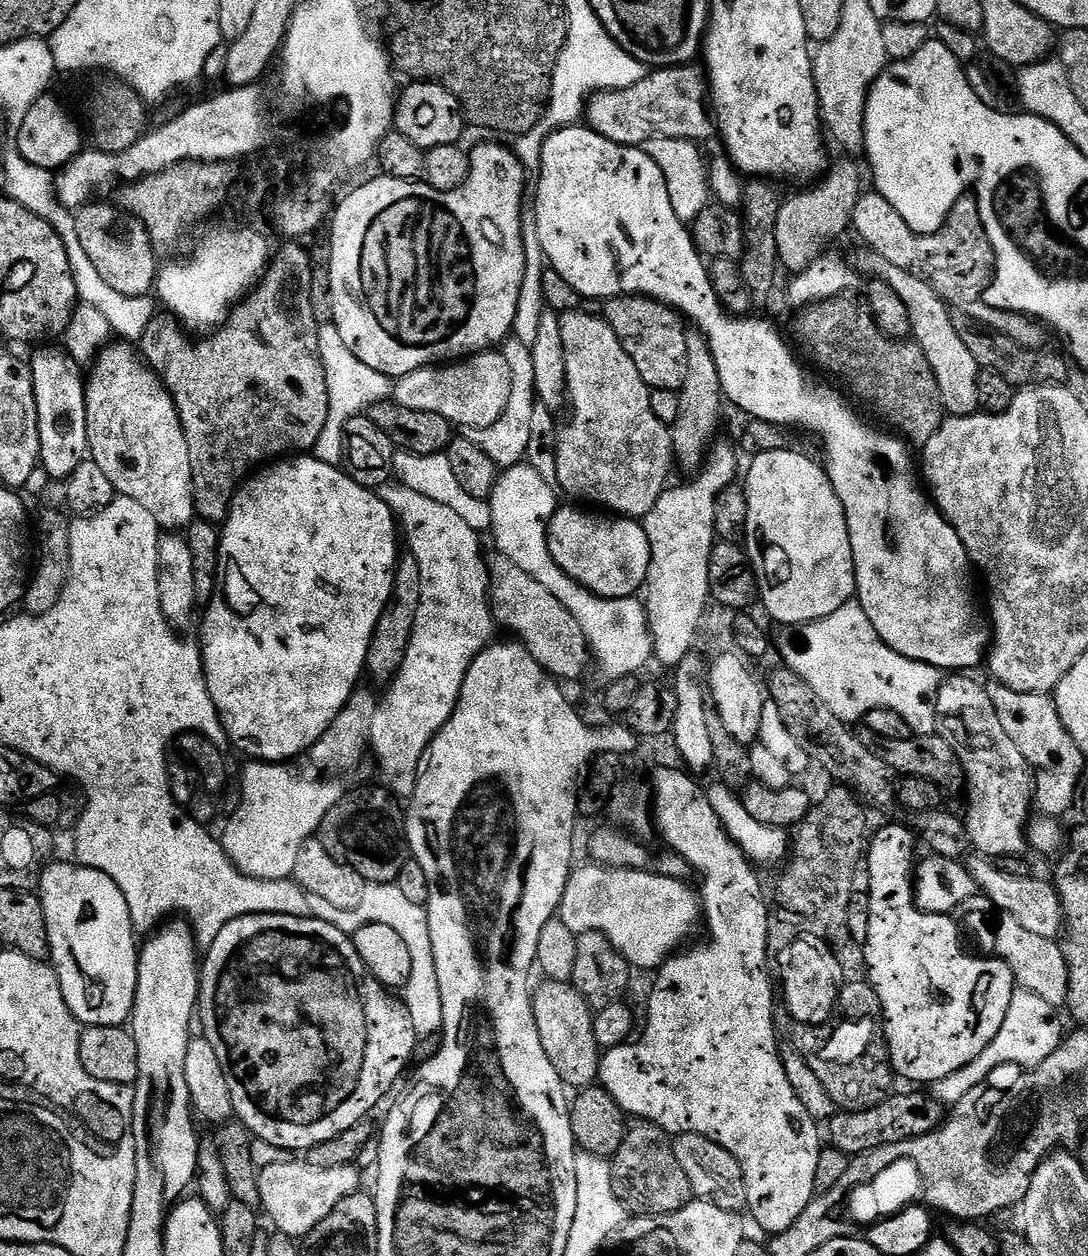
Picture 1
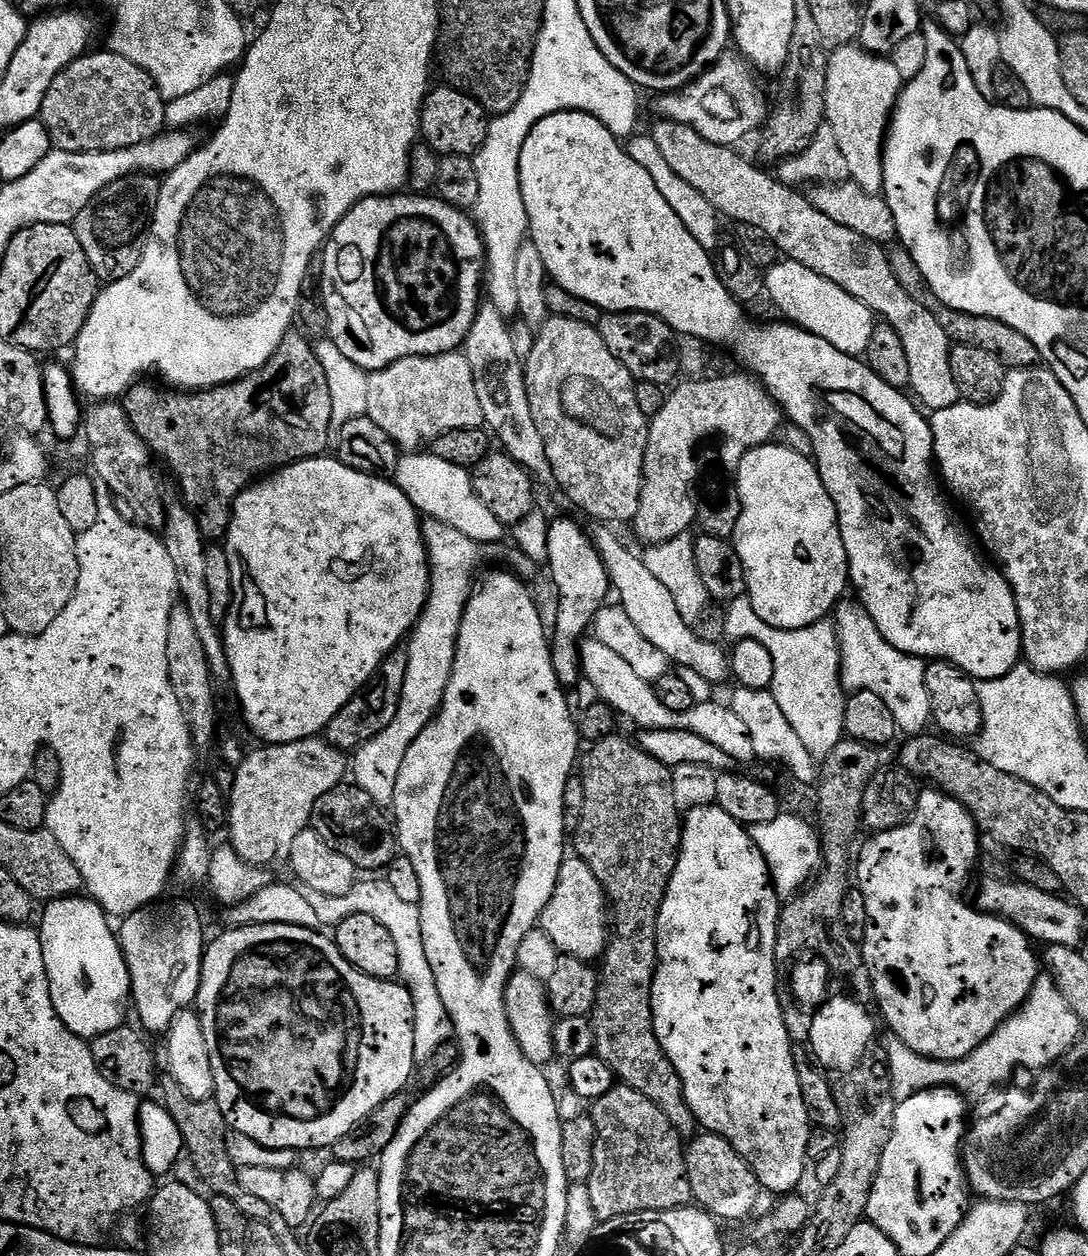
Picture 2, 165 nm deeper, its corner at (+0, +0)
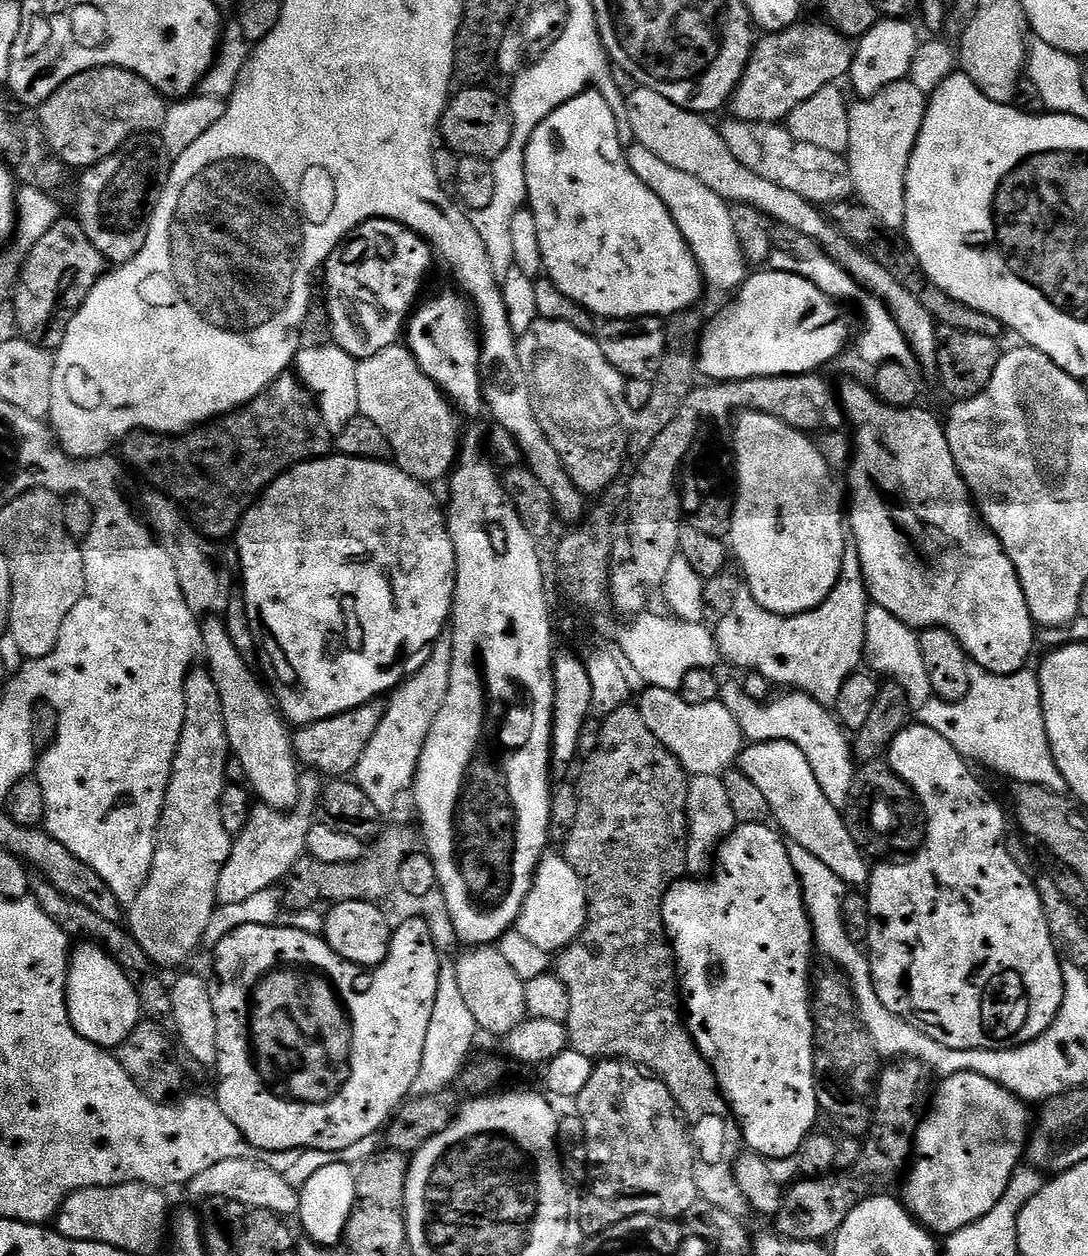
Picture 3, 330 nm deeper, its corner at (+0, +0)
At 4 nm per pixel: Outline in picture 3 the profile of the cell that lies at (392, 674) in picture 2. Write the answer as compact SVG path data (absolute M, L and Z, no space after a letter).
M377 698L354 710L346 710L342 714L334 714L330 718L316 720L313 724L297 727L292 732L292 749L296 751L297 761L301 765L309 764L313 773L324 778L351 777L370 738L374 736L374 730L378 730L382 722L385 707L385 701Z

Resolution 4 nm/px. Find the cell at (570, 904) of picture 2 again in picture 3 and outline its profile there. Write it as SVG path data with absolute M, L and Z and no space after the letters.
M545 855L536 868L536 876L526 894L526 902L514 925L515 931L520 932L522 938L534 942L534 946L540 947L543 952L556 954L579 938L587 920L588 893L574 866L570 866L563 855Z

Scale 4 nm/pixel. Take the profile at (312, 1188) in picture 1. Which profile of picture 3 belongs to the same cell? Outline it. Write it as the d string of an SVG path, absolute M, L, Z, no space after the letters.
M231 1158L230 1161L216 1160L214 1166L208 1170L202 1170L186 1186L186 1192L197 1196L200 1202L213 1196L214 1198L230 1198L234 1202L242 1202L245 1209L255 1210L261 1208L267 1212L273 1212L281 1218L295 1217L299 1210L300 1193L294 1186L286 1182L283 1171L271 1168L263 1164L259 1158Z

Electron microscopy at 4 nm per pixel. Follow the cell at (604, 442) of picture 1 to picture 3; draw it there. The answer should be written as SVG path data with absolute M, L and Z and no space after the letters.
M537 318L534 326L530 326L530 330L519 333L516 349L518 350L518 362L522 362L522 370L526 374L526 382L530 390L530 398L534 406L536 421L542 426L546 438L550 438L554 450L558 450L558 454L570 474L572 483L585 494L600 492L603 488L610 487L615 482L616 475L620 472L620 467L624 464L624 455L629 455L630 441L634 431L634 414L626 402L626 390L624 389L625 376L617 368L610 366L610 362L606 362L606 354L602 354L595 336L582 334L582 330L574 330L574 326L566 326L566 322L554 322L553 320L541 320Z

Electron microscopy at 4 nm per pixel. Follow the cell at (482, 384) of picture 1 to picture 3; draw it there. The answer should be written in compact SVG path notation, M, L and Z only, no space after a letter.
M399 343L356 365L359 415L370 418L392 447L396 467L416 480L433 482L451 473L461 443L457 413L440 387L426 378L407 347Z

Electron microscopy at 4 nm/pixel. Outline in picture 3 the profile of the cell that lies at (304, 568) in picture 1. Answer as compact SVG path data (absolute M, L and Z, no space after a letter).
M329 454L318 460L306 460L303 464L298 464L291 468L288 472L284 472L278 479L273 482L269 488L265 488L260 493L255 504L249 508L248 512L242 518L240 527L234 533L234 541L236 540L236 552L240 555L240 576L244 579L244 608L248 611L248 620L252 624L260 627L260 640L266 647L272 651L272 656L278 663L288 663L288 668L292 671L292 693L284 692L280 696L278 708L282 713L285 721L292 726L303 726L305 724L313 724L316 720L322 718L330 718L334 714L342 714L346 710L354 710L358 706L362 706L366 702L383 697L385 694L391 693L397 687L398 680L388 676L392 672L392 667L396 664L396 659L400 656L403 648L409 648L410 651L416 652L419 648L427 649L435 644L439 636L445 635L446 629L450 624L452 614L452 599L456 593L456 555L454 554L454 542L448 533L448 522L446 519L445 509L436 502L436 496L431 492L429 485L423 480L416 480L410 474L406 474L395 463L385 462L383 460L359 460L353 456L342 456L339 454Z

